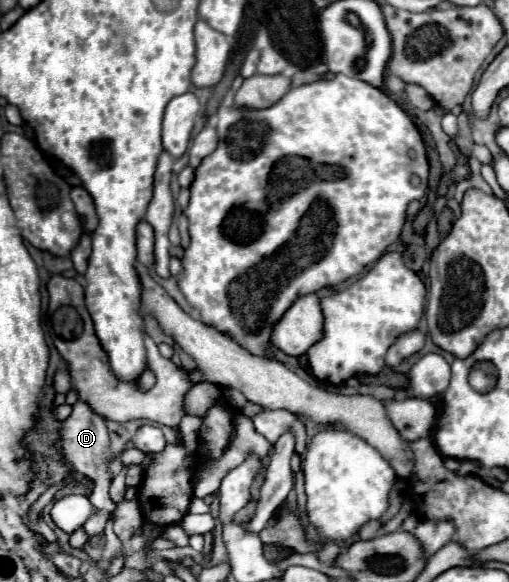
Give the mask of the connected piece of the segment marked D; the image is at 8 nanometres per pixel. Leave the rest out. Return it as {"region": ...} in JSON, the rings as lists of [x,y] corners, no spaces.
{"region":[[[77,402],[73,406],[71,416],[65,422],[61,422],[59,440],[55,442],[55,448],[59,450],[61,460],[67,464],[69,472],[79,472],[79,474],[83,474],[83,476],[87,476],[87,478],[91,478],[95,482],[95,492],[91,496],[91,502],[99,512],[93,514],[85,522],[83,530],[87,532],[89,542],[93,546],[97,546],[101,542],[101,538],[103,538],[103,530],[105,530],[105,524],[109,520],[109,514],[116,508],[116,503],[109,498],[109,486],[111,486],[113,476],[111,476],[111,470],[109,470],[109,464],[111,464],[111,440],[109,440],[109,434],[107,434],[105,418],[91,412],[91,408],[87,404]]]}

